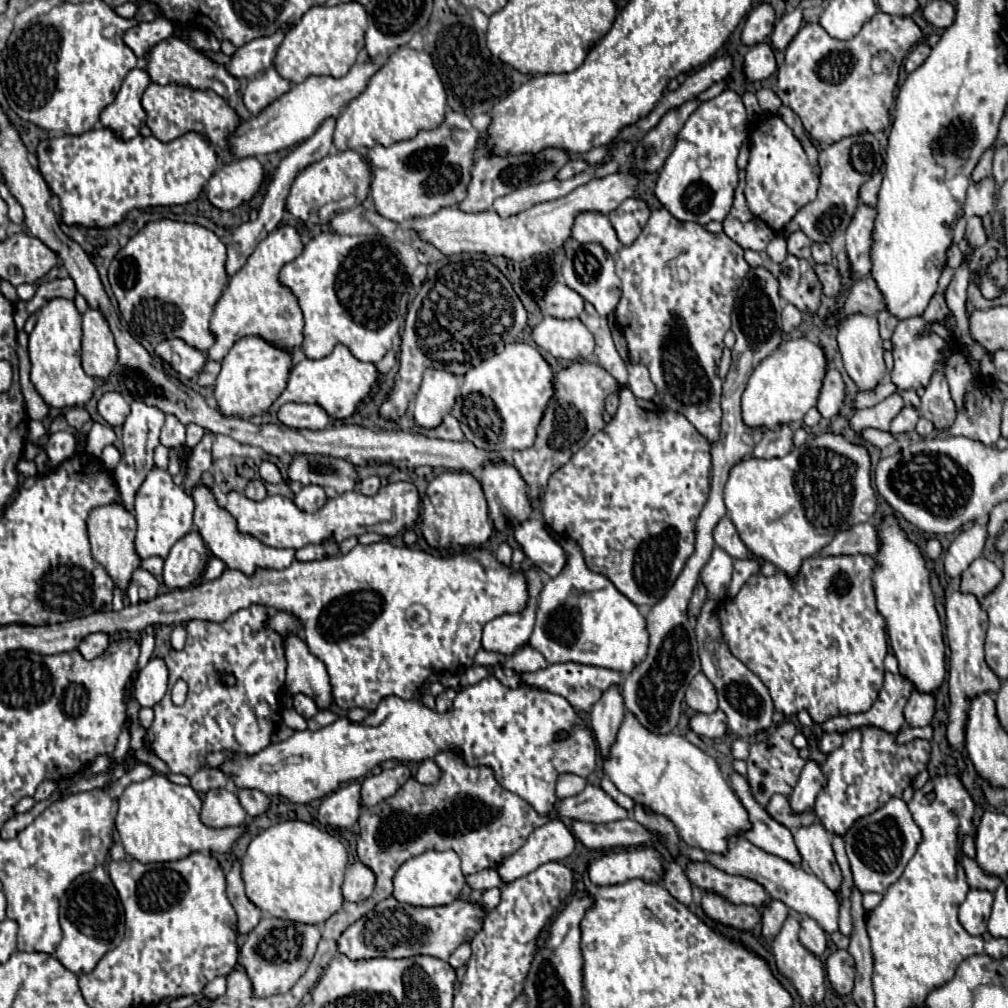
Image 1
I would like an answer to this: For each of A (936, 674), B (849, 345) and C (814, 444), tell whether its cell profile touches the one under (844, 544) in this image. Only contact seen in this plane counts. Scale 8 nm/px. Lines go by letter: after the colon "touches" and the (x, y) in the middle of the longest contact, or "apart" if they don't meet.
A: touches (878, 539)
B: apart
C: touches (839, 532)

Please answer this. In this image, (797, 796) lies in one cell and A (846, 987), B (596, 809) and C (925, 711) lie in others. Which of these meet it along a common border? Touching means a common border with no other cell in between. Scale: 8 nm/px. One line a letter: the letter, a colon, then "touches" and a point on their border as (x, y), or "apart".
A: apart
B: apart
C: apart

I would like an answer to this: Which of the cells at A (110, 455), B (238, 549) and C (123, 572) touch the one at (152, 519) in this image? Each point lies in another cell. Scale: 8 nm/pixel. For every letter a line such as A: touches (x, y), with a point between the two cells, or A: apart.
A: apart
B: touches (193, 508)
C: touches (135, 535)

